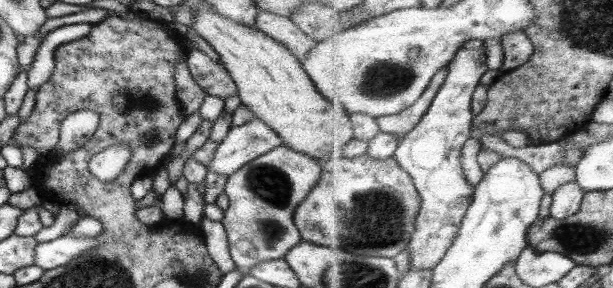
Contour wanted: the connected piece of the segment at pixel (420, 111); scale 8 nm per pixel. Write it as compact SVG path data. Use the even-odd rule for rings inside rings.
M448 66L442 68L433 78L431 84L426 88L422 97L410 108L405 109L398 115L386 115L376 119L380 130L385 133L396 135L403 139L426 115L428 108L432 105L436 94L440 91L449 73Z

